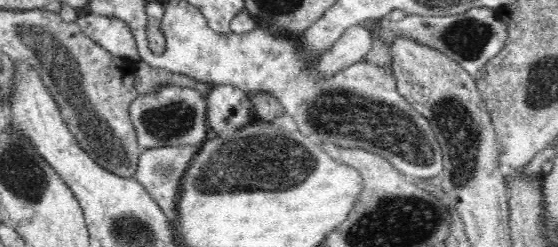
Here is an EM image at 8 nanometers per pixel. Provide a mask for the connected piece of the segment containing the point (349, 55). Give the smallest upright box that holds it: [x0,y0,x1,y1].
[316,24,372,76]

